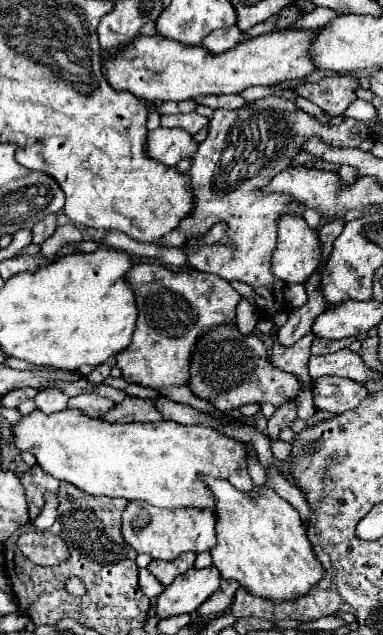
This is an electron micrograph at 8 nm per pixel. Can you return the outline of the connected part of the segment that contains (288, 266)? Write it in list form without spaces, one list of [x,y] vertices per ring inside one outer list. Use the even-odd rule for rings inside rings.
[[[285,213],[279,221],[279,241],[271,261],[271,271],[285,283],[307,283],[307,279],[321,267],[323,251],[319,245],[319,231],[311,229],[303,217]]]

